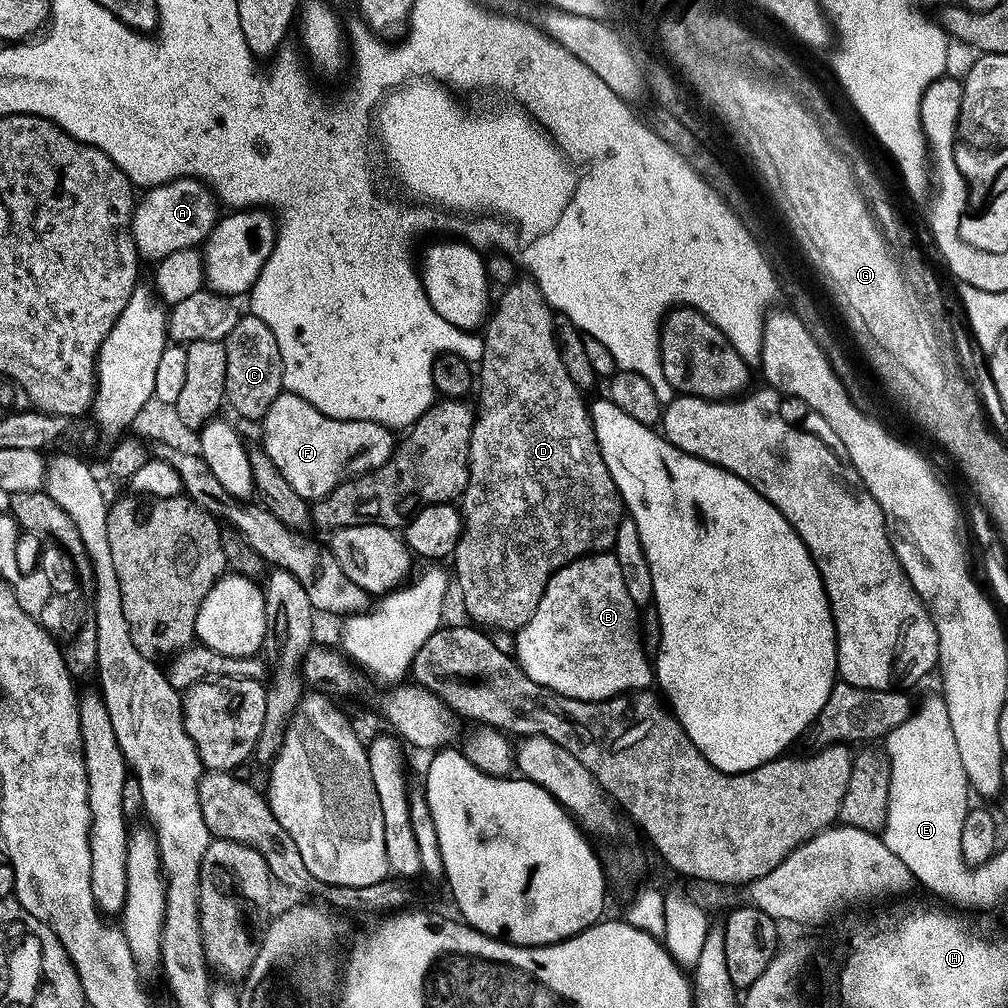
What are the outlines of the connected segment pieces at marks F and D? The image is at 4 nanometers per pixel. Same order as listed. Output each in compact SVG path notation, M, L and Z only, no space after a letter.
M281 390L270 402L262 421L262 449L286 482L302 499L315 502L328 496L339 484L373 472L392 457L398 443L393 429L365 420L339 420L322 414L306 398Z
M520 278L507 285L501 292L504 293L501 294L497 304L495 301L482 332L484 353L478 362L480 405L478 403L475 405L472 433L470 434L468 485L464 495L458 501L460 516L464 519L464 529L460 532L456 548L450 557L450 563L456 567L454 584L455 587L456 584L460 587L464 608L473 616L471 619L485 629L501 628L502 631L512 634L522 626L526 626L526 622L530 622L534 610L538 610L538 602L542 602L542 594L546 590L550 578L558 570L562 570L562 566L583 556L591 556L594 552L607 552L615 549L618 526L621 520L625 519L626 509L623 500L620 499L618 486L614 486L614 478L610 478L610 470L606 470L606 462L602 458L602 450L598 446L598 438L594 434L589 401L587 399L584 401L585 393L574 382L574 378L570 378L570 374L566 374L566 366L562 366L560 346L556 343L554 313L544 303L540 287L531 278Z

